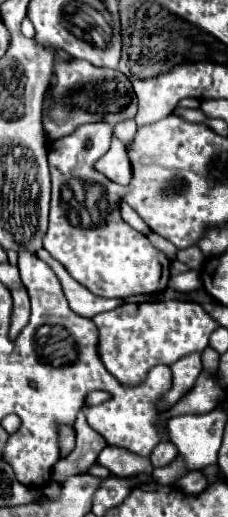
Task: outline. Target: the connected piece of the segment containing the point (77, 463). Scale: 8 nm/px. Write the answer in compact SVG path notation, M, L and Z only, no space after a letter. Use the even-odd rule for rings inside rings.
M85 409L79 411L77 419L75 419L75 431L77 431L77 447L75 453L71 453L67 459L57 461L55 469L53 469L53 479L55 481L63 481L71 475L79 475L83 473L101 453L101 449L107 445L103 441L103 437L99 433L95 433L87 421L85 421Z

